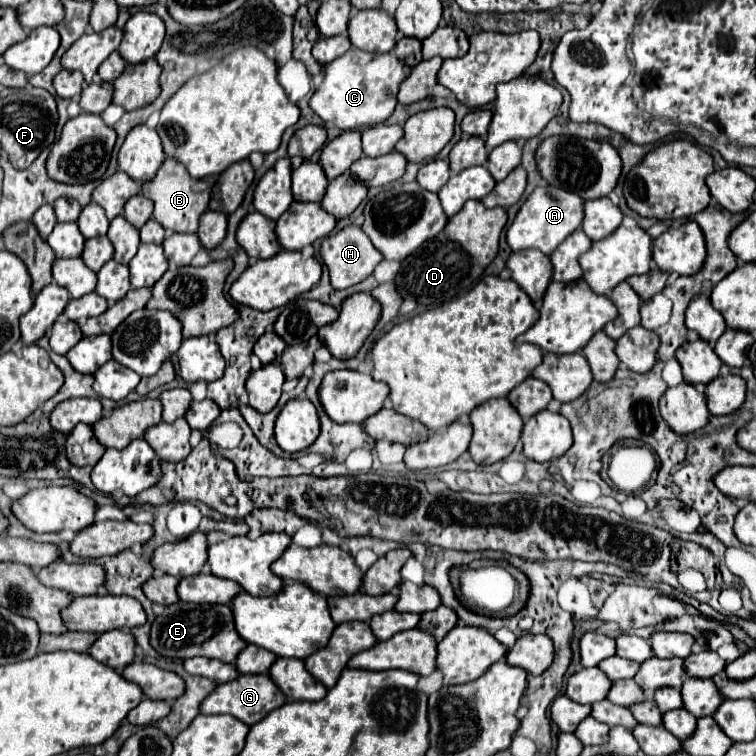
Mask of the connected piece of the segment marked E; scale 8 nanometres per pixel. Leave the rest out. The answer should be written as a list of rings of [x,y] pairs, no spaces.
[[[176,602],[164,608],[162,614],[158,614],[150,628],[150,644],[152,648],[166,658],[192,658],[192,656],[206,656],[216,658],[228,664],[234,664],[238,652],[246,646],[246,642],[238,636],[232,620],[232,610],[226,604],[188,604],[188,602]]]

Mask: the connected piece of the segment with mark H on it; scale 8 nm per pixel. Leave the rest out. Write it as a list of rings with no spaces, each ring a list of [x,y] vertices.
[[[346,226],[338,234],[324,238],[320,256],[330,270],[330,282],[336,290],[366,280],[382,260],[382,254],[356,226]]]

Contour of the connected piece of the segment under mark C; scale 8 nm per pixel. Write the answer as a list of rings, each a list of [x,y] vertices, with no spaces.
[[[350,48],[346,54],[326,64],[326,78],[310,98],[310,108],[324,120],[334,122],[340,130],[354,130],[362,126],[374,126],[390,118],[398,100],[398,86],[408,78],[410,66],[404,66],[392,52],[370,54],[358,48]]]

